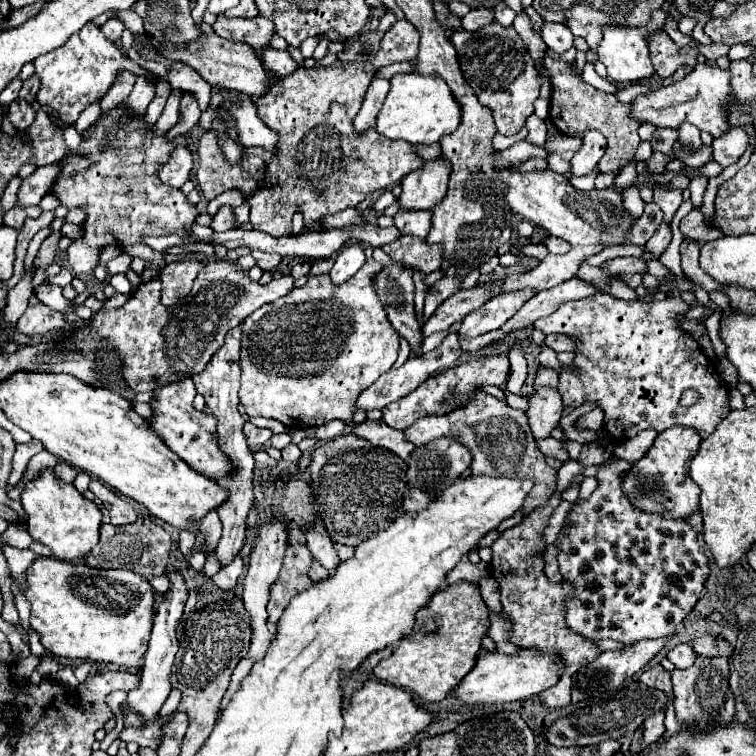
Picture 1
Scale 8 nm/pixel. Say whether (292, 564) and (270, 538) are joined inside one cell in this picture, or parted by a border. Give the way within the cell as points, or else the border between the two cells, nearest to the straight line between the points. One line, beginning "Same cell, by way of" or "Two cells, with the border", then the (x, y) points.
Two cells, with the border (268, 621), (268, 613), (266, 608), (270, 599), (271, 587), (273, 586), (273, 583), (277, 580), (277, 577), (279, 576), (288, 544)

